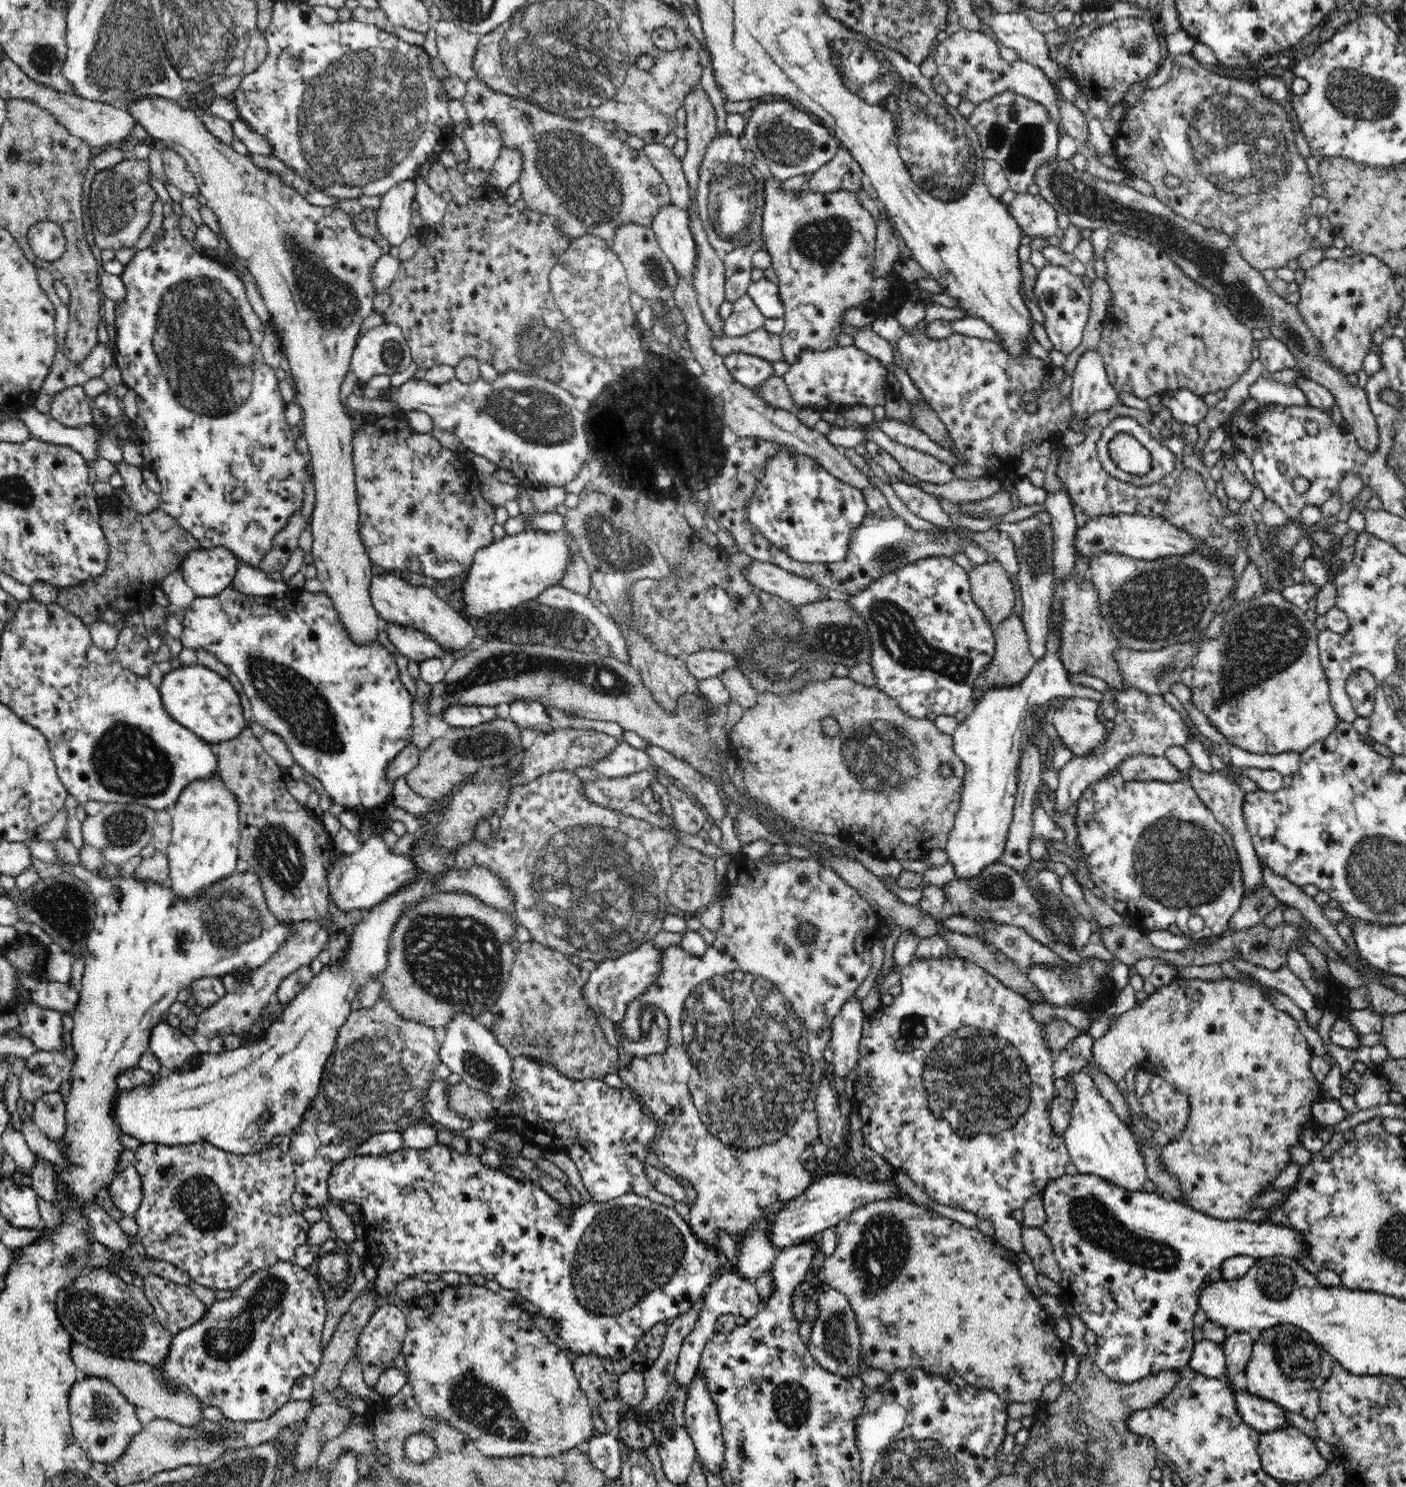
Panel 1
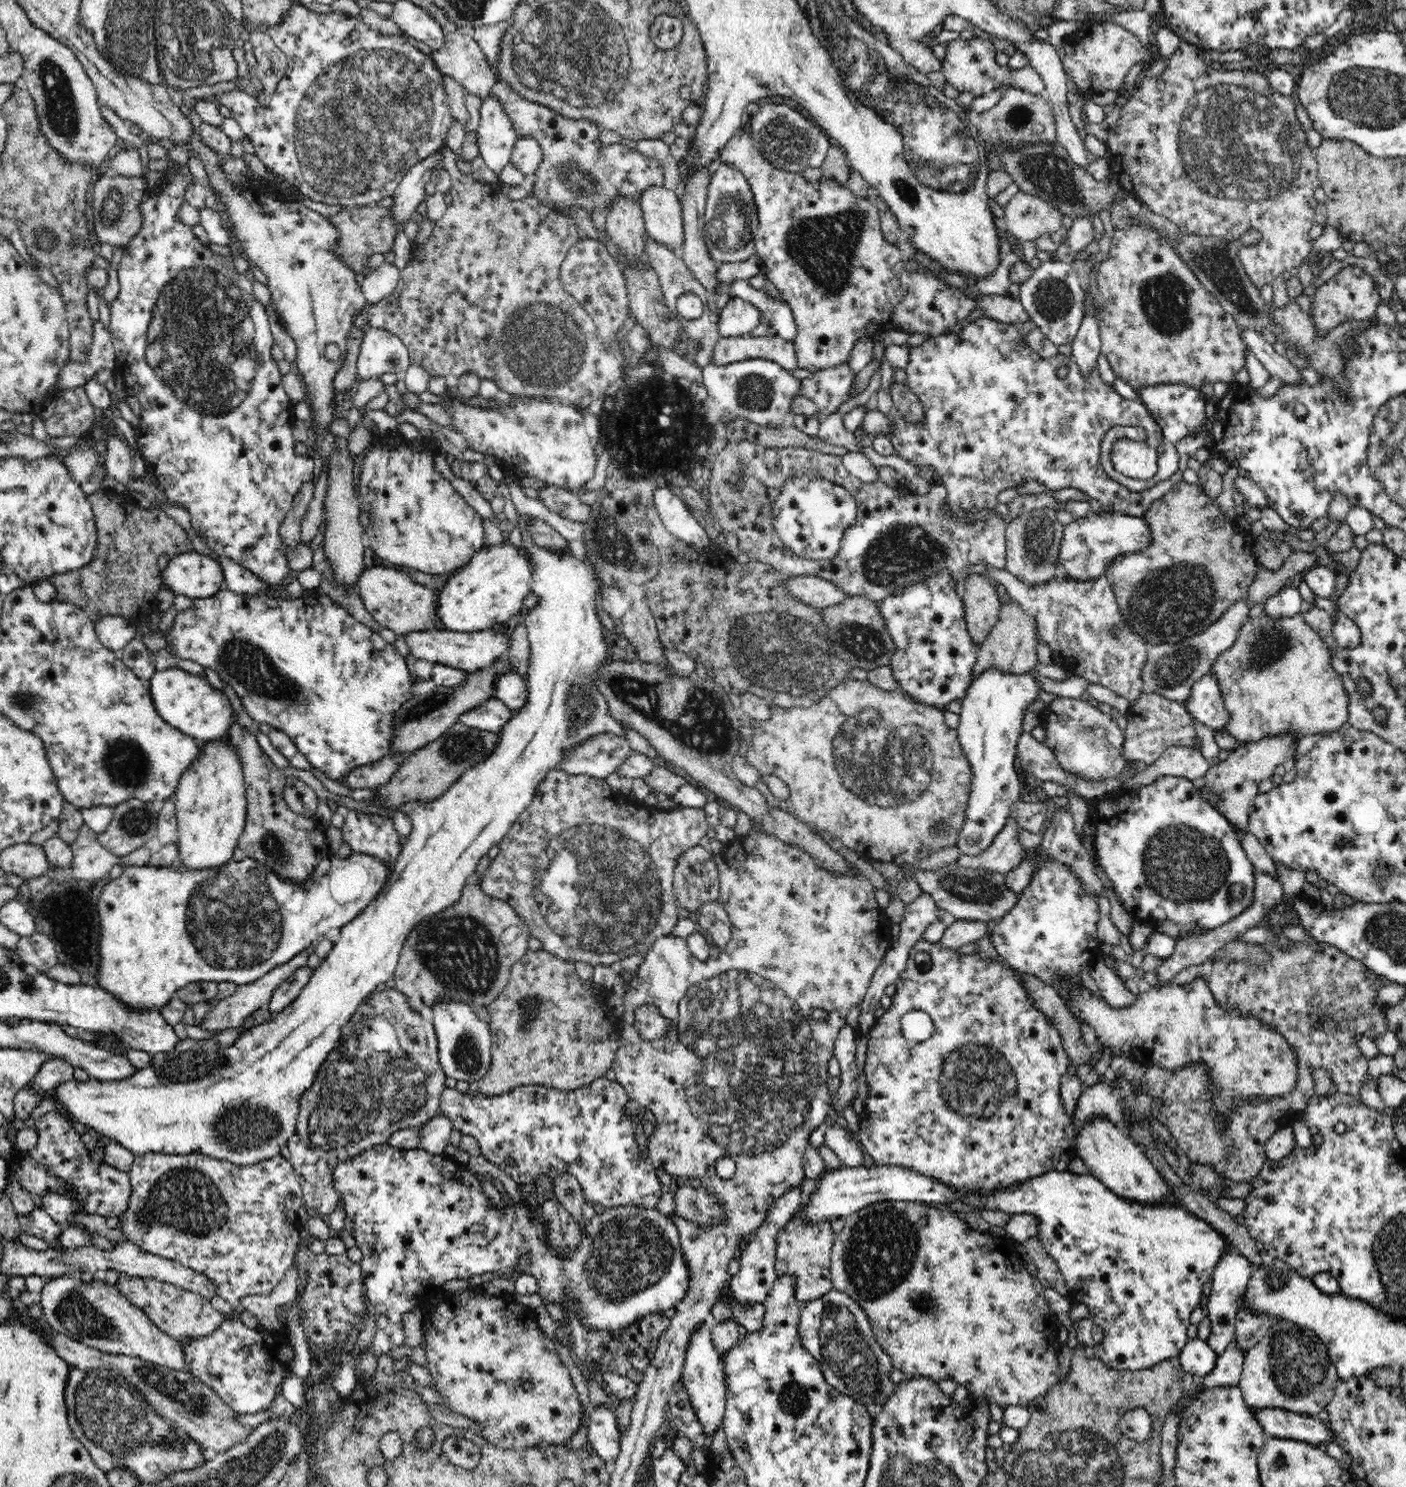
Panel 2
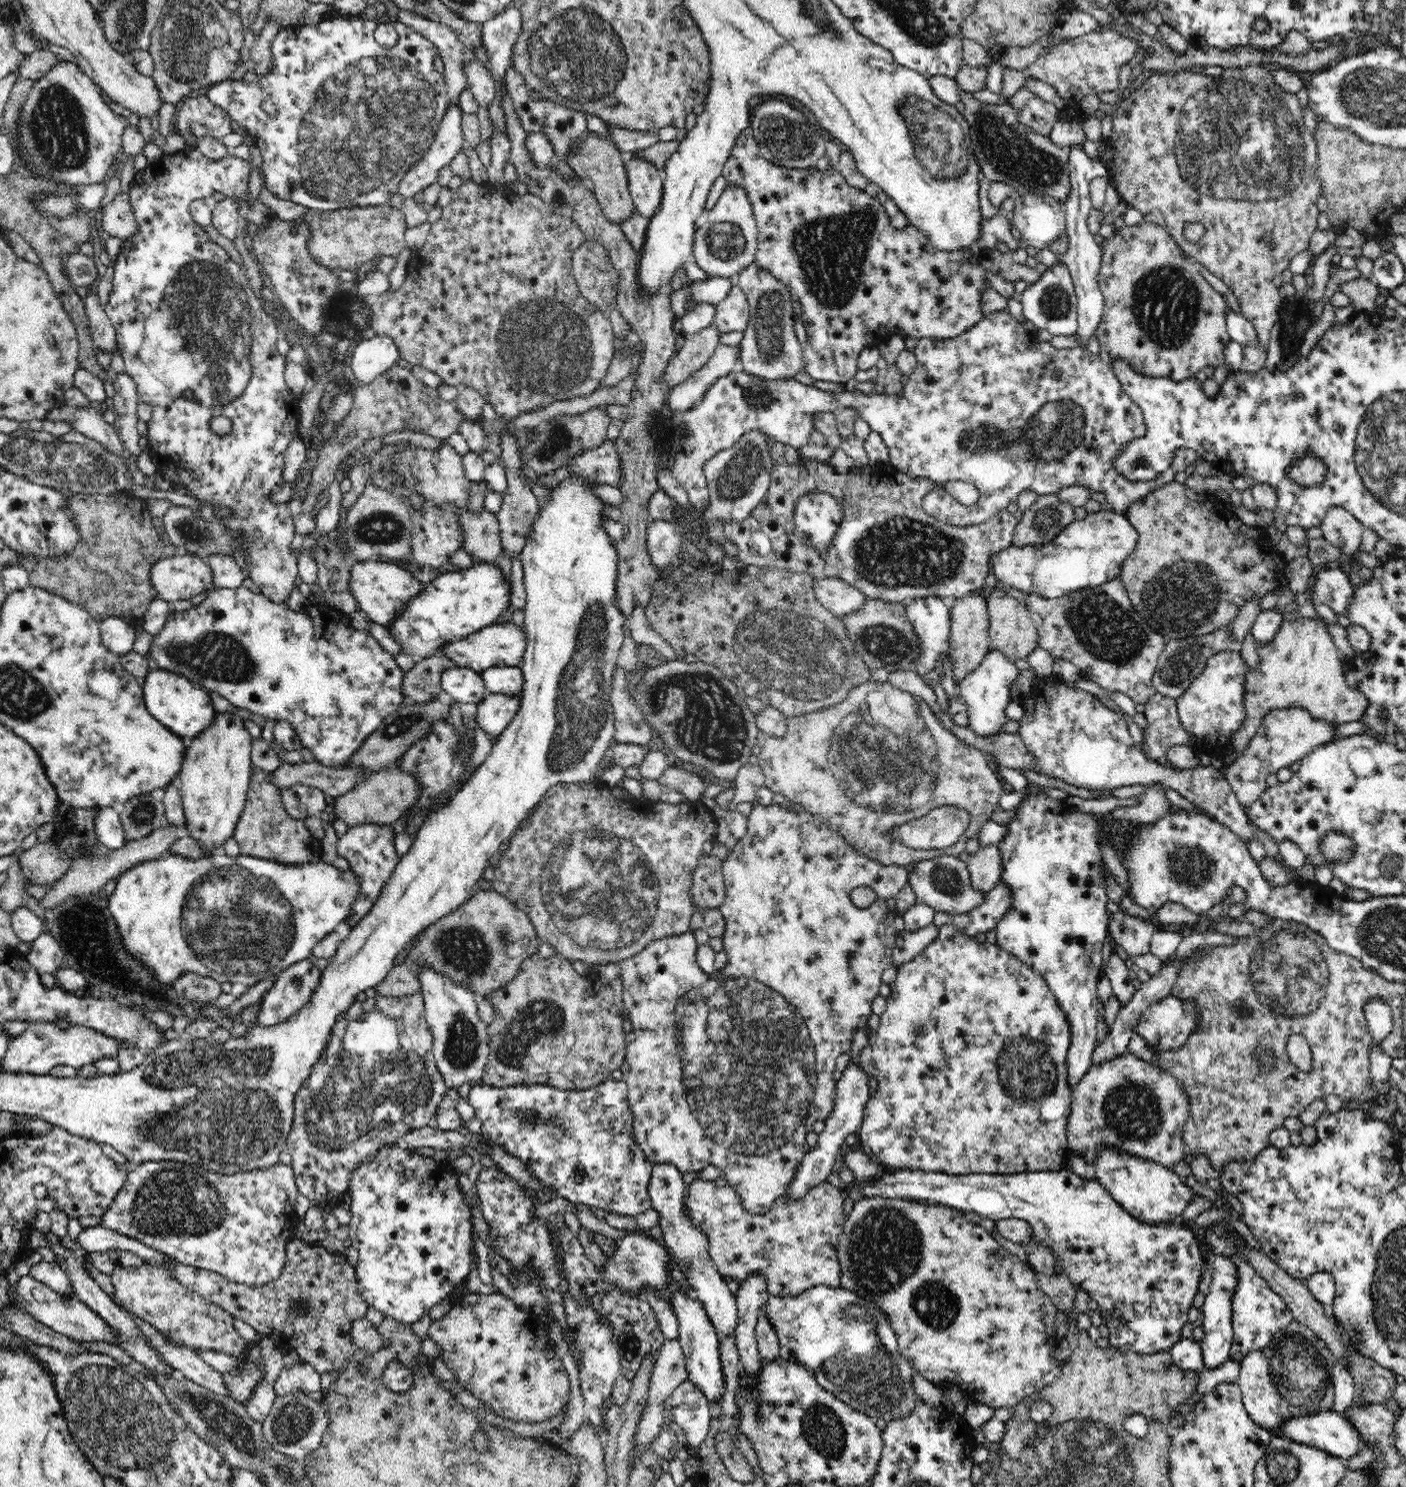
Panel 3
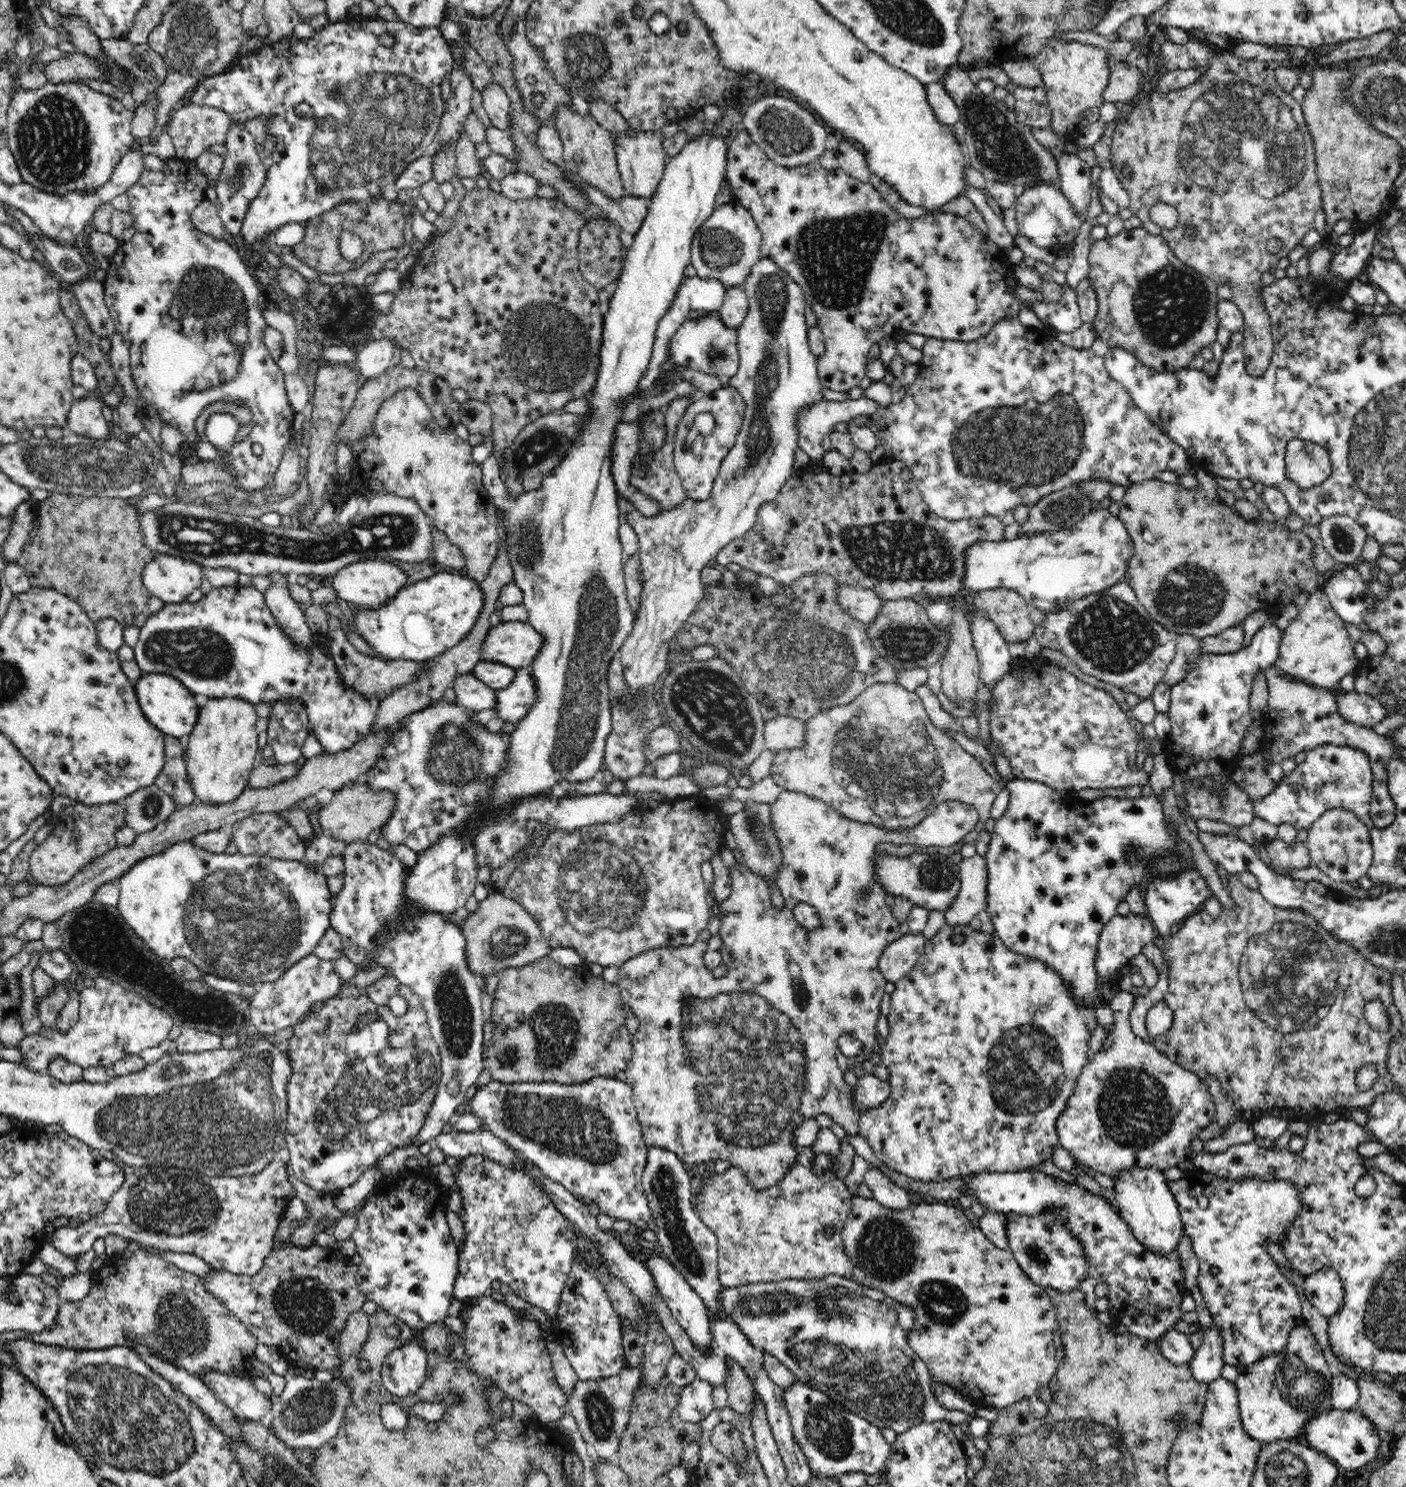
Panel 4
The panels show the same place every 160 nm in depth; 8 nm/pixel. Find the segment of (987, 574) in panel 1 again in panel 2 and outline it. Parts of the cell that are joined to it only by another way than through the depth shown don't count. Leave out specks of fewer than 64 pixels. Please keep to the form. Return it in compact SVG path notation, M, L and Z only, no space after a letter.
M978 574L970 575L961 599L969 635L978 645L982 645L991 628L998 622L1001 611L1002 602L996 586L988 578L982 578Z

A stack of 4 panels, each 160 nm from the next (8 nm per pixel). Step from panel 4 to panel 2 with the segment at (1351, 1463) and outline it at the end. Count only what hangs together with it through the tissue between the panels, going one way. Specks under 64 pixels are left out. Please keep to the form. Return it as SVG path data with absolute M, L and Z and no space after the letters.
M1280 1408L1254 1409L1254 1418L1266 1434L1272 1437L1302 1440L1308 1444L1325 1446L1334 1442L1334 1434L1322 1420L1308 1415L1288 1412Z

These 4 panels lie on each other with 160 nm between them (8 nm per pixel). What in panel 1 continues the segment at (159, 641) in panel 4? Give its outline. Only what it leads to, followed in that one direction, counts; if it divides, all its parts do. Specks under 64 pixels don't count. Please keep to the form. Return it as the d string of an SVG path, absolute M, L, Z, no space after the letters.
M232 587L226 588L216 596L196 597L185 609L182 616L182 633L180 641L190 653L200 649L208 651L215 656L222 664L225 664L229 671L238 678L246 696L250 700L251 713L254 720L264 726L267 731L273 732L284 739L286 746L290 749L294 762L302 766L310 775L318 778L326 791L326 795L332 800L330 812L336 816L348 806L357 811L370 811L378 814L392 802L394 790L393 781L385 776L385 768L389 762L410 744L412 733L412 701L404 684L400 681L400 671L396 665L396 658L381 644L364 644L359 646L350 639L346 627L342 626L338 618L338 611L334 610L334 603L326 592L312 594L305 590L293 590L283 598L270 596L246 596Z

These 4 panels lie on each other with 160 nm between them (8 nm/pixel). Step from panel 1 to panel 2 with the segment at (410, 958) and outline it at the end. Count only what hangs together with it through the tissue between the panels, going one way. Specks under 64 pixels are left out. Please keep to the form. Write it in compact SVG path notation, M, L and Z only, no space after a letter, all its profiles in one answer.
M471 882L462 888L458 902L422 920L408 934L393 976L395 989L406 996L415 1012L420 1012L425 1006L434 1008L442 1000L456 1000L475 1010L487 1008L506 987L512 965L529 949L528 936L531 936L530 929L508 902L486 894L478 884Z

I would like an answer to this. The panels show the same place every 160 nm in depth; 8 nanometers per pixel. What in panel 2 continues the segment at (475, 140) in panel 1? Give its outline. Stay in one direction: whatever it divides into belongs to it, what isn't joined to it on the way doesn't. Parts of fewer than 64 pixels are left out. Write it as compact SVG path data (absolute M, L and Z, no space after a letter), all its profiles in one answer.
M482 100L479 125L475 131L480 157L488 169L499 176L511 164L511 154L519 138L510 116L498 100Z

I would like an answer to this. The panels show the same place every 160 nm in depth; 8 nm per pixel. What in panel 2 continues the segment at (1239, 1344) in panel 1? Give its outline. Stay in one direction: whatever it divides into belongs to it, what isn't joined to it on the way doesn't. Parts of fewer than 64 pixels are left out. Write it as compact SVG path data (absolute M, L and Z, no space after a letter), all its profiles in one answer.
M1232 1340L1228 1348L1217 1358L1214 1368L1206 1376L1199 1379L1199 1383L1205 1388L1215 1385L1237 1386L1241 1379L1244 1355L1245 1351L1238 1348L1236 1341Z

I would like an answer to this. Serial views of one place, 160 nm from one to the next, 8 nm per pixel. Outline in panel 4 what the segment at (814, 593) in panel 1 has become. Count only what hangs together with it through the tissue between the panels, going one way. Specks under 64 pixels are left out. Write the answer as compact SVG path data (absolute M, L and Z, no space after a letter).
M838 583L834 598L838 606L861 623L874 622L878 616L878 610L882 608L883 601L876 592L850 585Z

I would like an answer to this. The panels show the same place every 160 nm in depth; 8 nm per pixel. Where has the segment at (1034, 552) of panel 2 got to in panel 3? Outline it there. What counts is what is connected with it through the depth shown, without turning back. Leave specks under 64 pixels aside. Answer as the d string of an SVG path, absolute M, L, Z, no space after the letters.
M1039 495L1014 530L1011 545L1044 546L1052 542L1068 524L1076 521L1075 508L1060 501L1056 495Z

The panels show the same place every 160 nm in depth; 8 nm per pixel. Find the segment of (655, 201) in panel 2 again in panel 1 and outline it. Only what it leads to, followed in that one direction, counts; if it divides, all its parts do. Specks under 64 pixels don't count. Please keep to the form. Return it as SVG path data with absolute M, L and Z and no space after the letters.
M672 203L661 206L650 227L676 272L691 282L697 265L697 246L687 212Z

